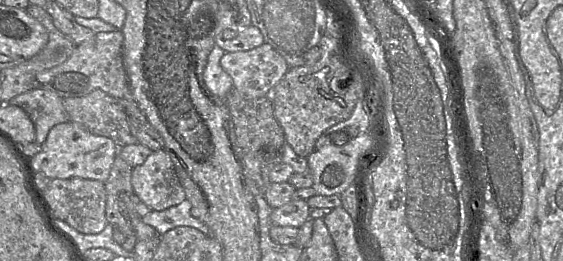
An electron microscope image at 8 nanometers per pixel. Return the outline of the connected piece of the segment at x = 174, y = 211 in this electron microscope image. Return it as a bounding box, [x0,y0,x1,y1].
[142,199,211,235]

